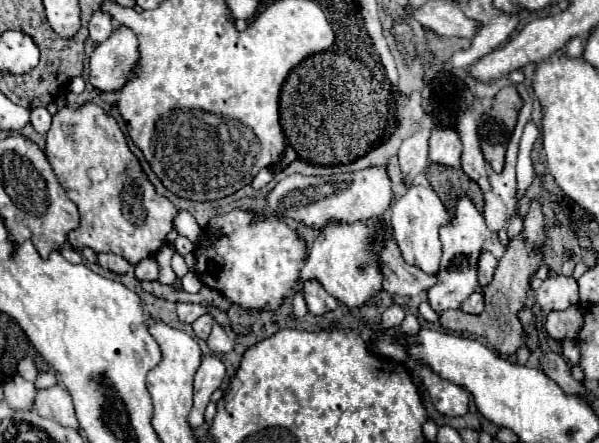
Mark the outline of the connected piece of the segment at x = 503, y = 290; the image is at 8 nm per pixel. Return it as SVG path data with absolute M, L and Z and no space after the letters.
M533 199L529 203L529 213L523 219L523 229L519 235L509 239L503 257L497 263L493 281L485 287L485 309L481 315L467 315L463 311L443 311L439 313L439 323L443 329L455 331L455 333L471 333L481 335L489 341L489 345L501 353L501 355L513 355L523 345L523 327L517 317L517 313L525 307L529 297L529 283L535 271L543 263L543 243L545 243L545 215L541 211L541 205Z

